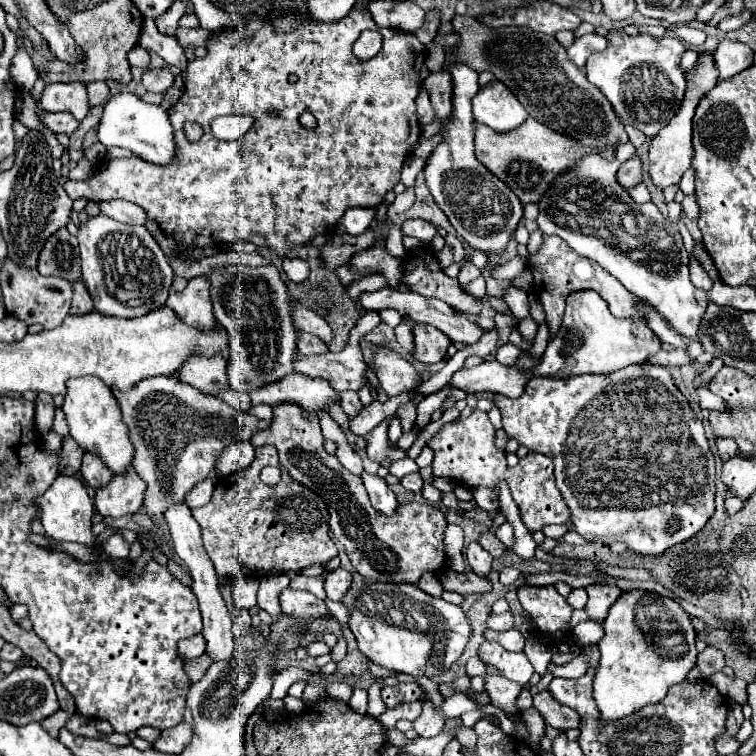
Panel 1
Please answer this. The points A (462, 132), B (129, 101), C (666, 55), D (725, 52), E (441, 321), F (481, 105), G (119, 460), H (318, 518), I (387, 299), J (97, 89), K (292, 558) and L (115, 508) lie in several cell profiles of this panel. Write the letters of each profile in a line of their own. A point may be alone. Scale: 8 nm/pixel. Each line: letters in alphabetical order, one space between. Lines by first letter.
A
B
C
D
E I
F
G
H K
J
L

